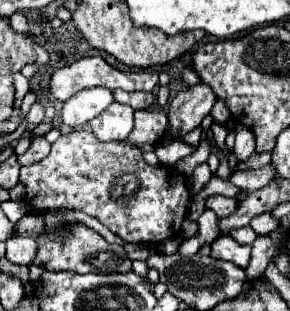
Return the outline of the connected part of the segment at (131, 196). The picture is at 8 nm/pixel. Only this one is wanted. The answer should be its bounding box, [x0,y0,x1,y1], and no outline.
[20,131,190,243]

